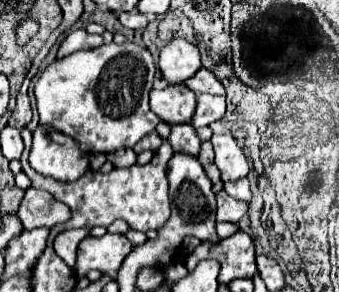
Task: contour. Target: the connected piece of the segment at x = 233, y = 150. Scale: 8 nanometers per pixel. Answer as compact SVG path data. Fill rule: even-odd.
M213 134L211 142L215 146L215 164L221 172L221 180L235 182L245 178L249 172L249 164L243 150L235 144L235 138L231 134Z

